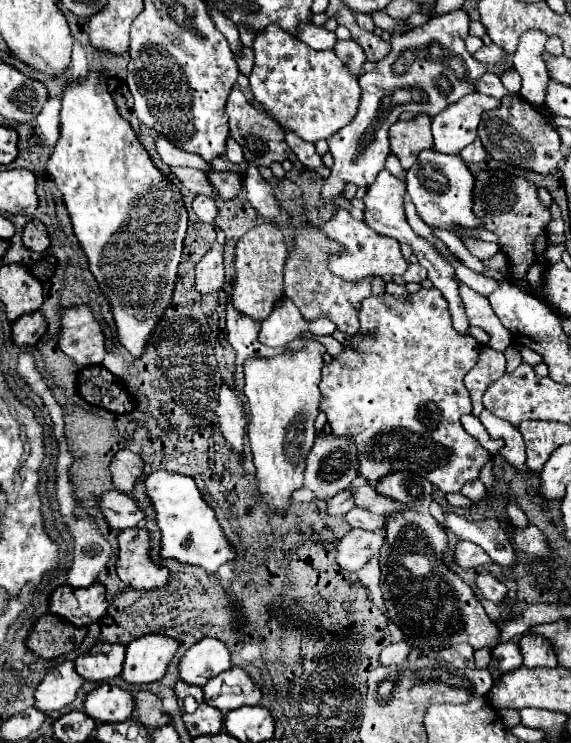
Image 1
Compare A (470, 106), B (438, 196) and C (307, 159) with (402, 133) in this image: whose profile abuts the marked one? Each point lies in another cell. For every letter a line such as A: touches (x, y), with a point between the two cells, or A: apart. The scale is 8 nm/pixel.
A: touches (431, 133)
B: touches (418, 155)
C: apart

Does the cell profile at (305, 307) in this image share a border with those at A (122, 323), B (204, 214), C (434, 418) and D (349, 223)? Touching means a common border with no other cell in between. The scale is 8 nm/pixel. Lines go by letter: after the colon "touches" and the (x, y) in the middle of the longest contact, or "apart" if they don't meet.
A: apart
B: apart
C: touches (359, 309)
D: touches (340, 253)

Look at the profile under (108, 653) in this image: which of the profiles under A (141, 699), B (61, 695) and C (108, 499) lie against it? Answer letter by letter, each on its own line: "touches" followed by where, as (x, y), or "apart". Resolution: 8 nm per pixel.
A: apart
B: touches (76, 671)
C: apart

